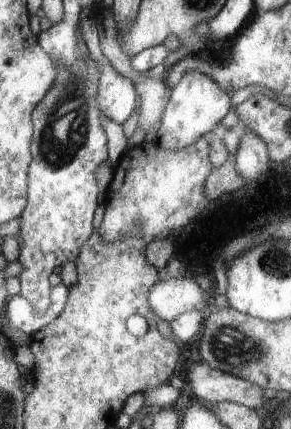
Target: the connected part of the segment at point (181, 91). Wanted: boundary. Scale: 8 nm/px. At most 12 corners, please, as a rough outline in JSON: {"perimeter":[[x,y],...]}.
{"perimeter":[[186,72],[156,130],[180,152],[230,112],[228,94]]}

